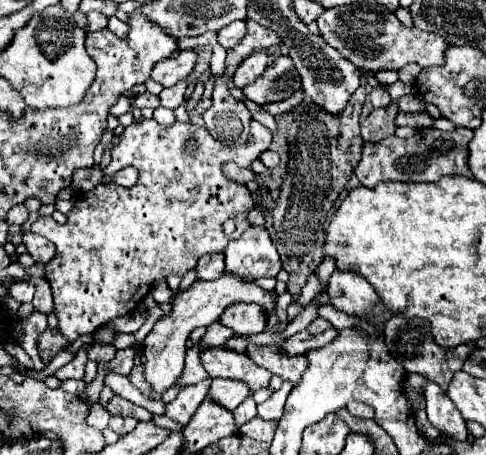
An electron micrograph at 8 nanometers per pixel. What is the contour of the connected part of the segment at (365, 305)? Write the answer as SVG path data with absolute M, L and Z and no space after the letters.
M335 271L327 283L327 295L329 303L351 317L367 315L373 311L375 301L379 301L375 289L371 283L365 281L365 277L351 273L351 271Z

